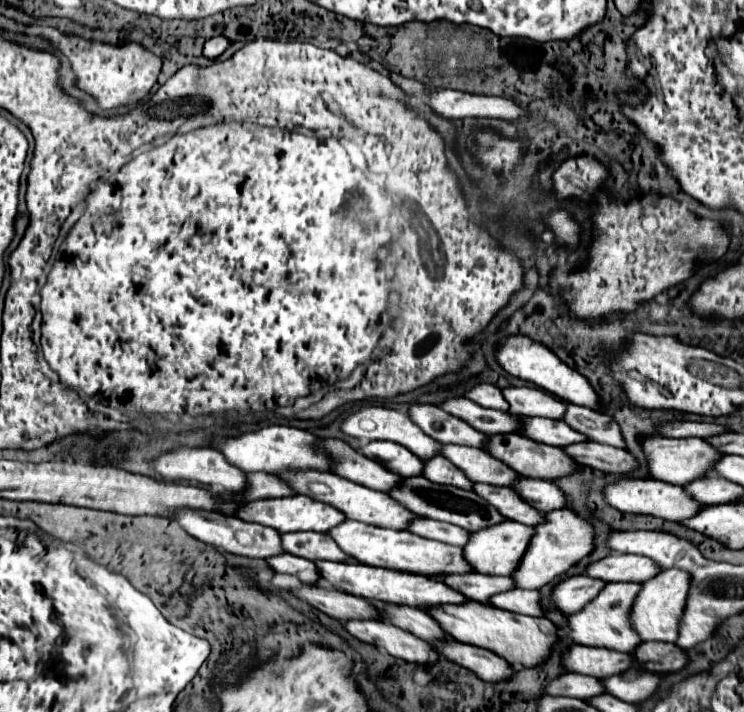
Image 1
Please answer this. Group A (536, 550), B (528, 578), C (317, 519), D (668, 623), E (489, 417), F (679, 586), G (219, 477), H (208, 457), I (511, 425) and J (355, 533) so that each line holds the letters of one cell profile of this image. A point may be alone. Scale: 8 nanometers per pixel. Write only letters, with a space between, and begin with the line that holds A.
A B
C
D F
E I
G H
J

